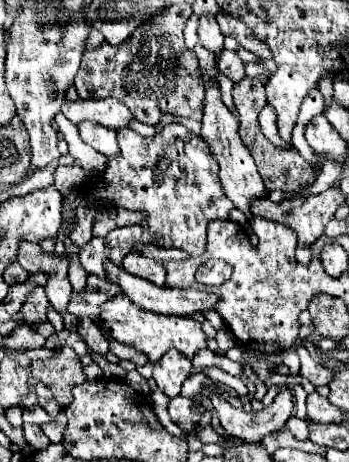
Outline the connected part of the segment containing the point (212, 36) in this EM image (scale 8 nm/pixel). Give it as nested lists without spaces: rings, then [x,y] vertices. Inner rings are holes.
[[[201,16],[199,18],[199,42],[205,50],[211,54],[221,54],[223,52],[223,34],[219,30],[219,24],[215,16]]]

